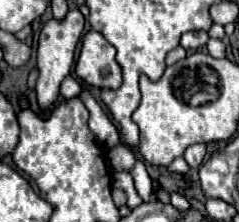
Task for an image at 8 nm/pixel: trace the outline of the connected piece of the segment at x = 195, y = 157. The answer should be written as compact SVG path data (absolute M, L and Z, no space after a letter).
M191 144L183 154L183 158L191 168L199 168L203 162L203 156L205 156L205 144Z

